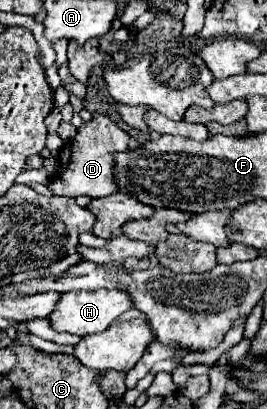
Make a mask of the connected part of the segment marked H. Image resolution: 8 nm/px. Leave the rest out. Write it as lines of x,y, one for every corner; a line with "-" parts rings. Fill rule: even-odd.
97,289
97,291
79,291
79,293
65,293
55,309
47,315
51,327
55,331
65,331
71,335
91,335
91,333
101,333
105,331
119,315
123,315
127,309
131,309
131,297
125,291
117,289

